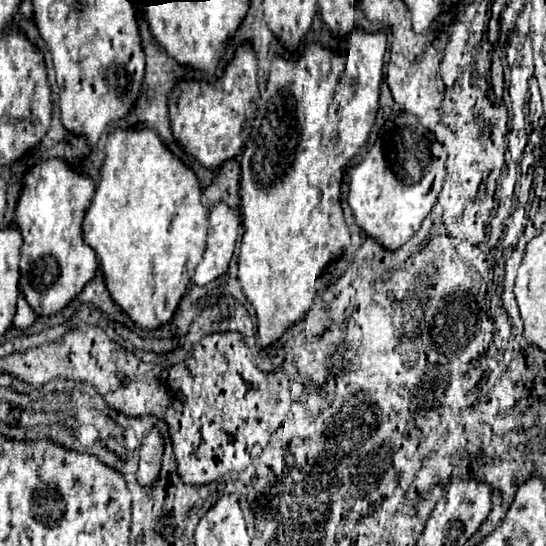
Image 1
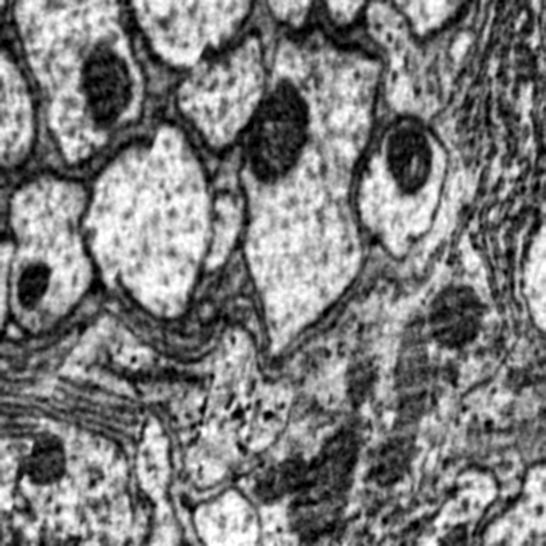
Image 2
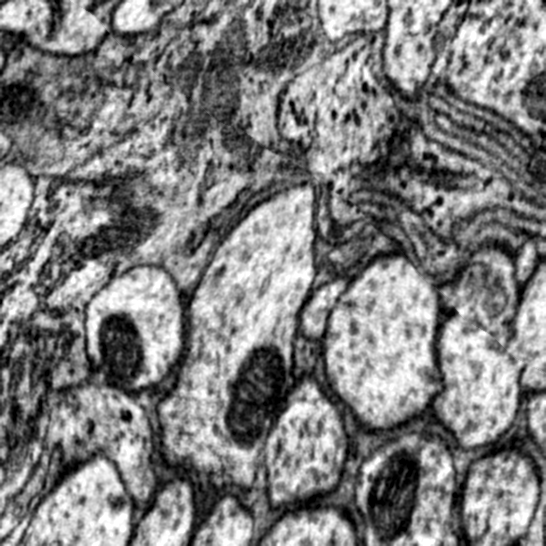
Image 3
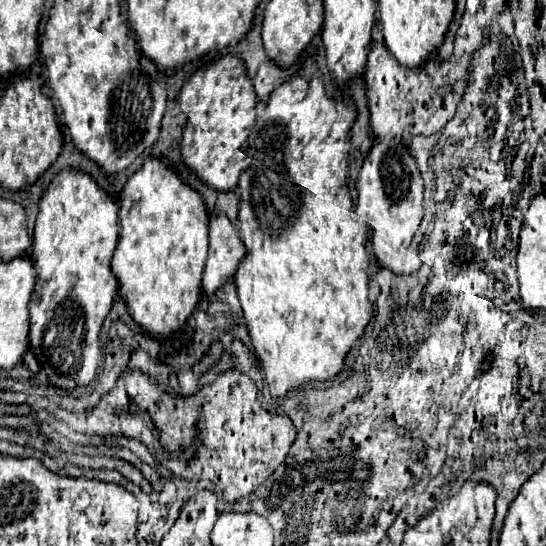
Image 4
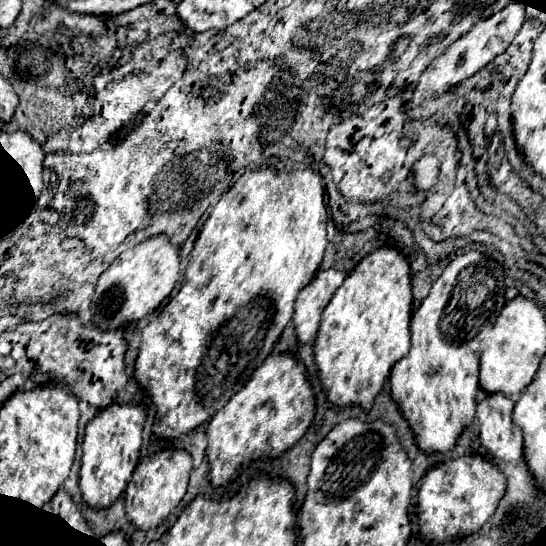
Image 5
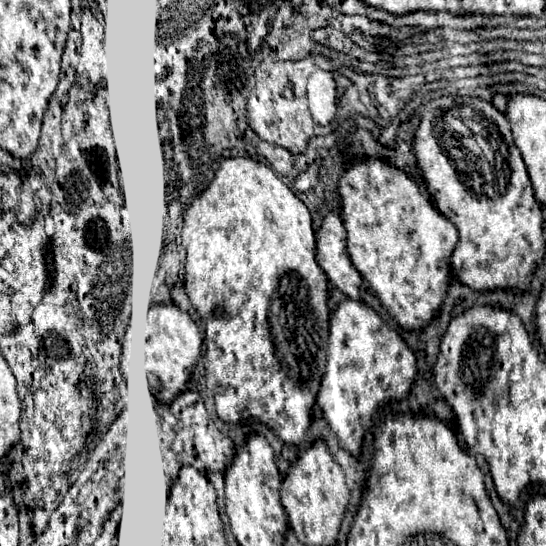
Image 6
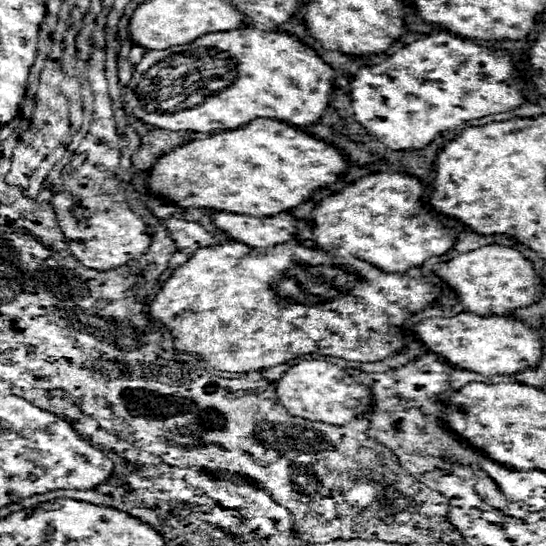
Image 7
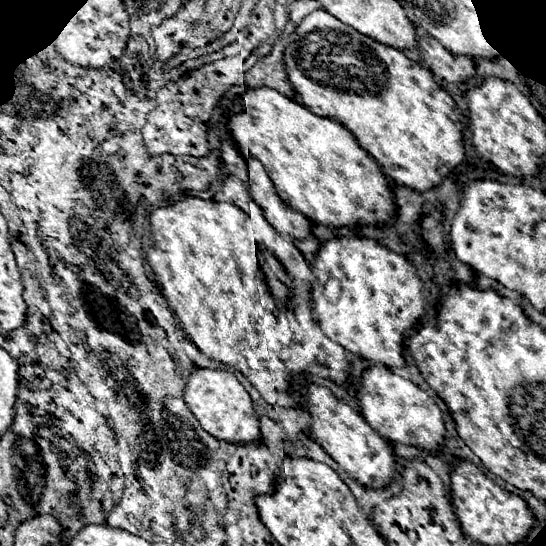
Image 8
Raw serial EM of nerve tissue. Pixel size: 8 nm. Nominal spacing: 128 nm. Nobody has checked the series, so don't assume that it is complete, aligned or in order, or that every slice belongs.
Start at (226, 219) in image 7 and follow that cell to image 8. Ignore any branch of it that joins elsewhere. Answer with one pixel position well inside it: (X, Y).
(282, 218)

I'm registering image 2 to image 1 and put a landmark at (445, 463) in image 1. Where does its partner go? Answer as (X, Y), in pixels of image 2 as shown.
(450, 462)

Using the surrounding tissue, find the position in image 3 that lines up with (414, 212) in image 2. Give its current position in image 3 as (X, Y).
(127, 301)

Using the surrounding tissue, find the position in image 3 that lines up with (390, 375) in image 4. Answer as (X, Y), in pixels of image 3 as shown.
(212, 173)

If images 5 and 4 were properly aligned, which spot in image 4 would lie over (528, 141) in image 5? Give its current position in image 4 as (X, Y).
(102, 505)

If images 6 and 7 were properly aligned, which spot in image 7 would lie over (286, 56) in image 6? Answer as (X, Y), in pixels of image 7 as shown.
(53, 227)

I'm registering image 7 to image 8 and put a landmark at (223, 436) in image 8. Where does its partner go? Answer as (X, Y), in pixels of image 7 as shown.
(338, 417)

